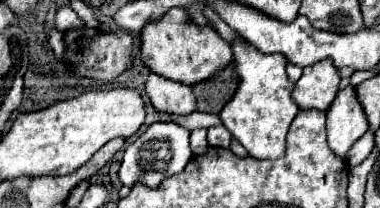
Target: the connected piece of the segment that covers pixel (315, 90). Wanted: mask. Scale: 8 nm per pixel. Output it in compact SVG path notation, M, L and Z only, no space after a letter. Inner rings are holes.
M331 60L305 66L303 76L297 80L293 100L299 110L329 110L333 98L339 92L339 70Z

